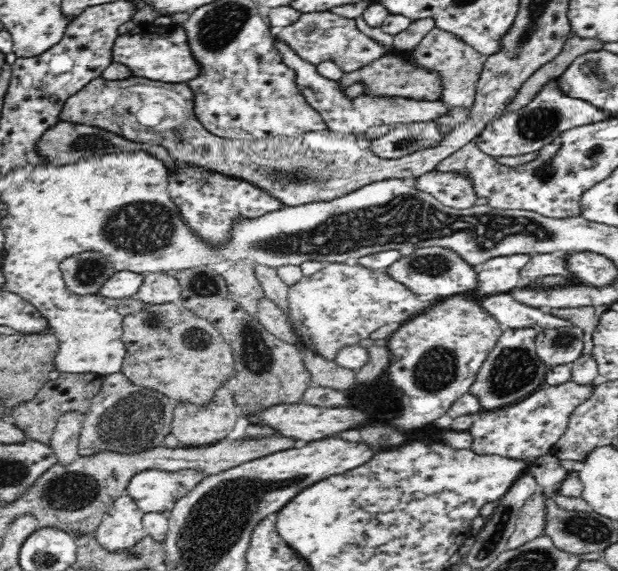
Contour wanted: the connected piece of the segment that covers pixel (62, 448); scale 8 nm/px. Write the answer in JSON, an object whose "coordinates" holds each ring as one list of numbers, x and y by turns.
{"coordinates":[[64,412,56,422,50,446,56,455,57,463,62,466,72,464,79,456,78,446,83,423,80,412]]}

